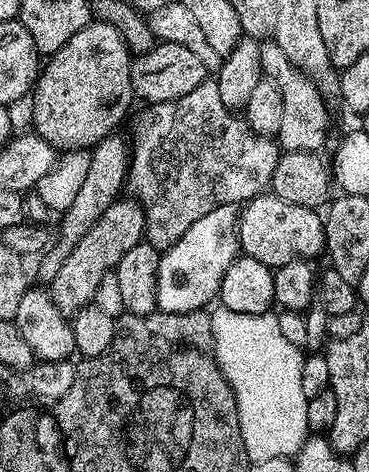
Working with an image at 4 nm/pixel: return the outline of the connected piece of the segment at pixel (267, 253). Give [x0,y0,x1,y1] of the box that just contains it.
[237,192,326,268]

